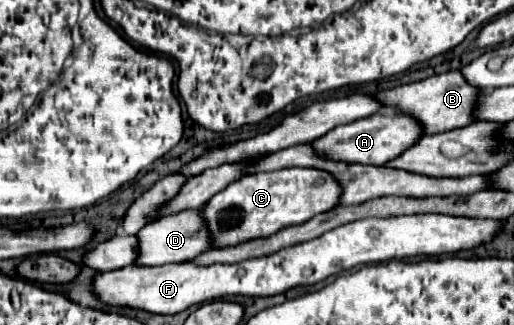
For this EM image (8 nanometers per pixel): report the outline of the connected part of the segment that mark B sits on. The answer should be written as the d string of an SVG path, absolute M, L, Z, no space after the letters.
M460 71L432 75L424 81L400 85L390 91L378 91L378 99L382 99L382 103L386 103L388 107L396 111L410 111L414 113L414 119L422 119L422 127L426 127L426 135L450 131L450 129L466 127L474 123L472 111L476 107L476 95L478 95L478 89L468 85Z

